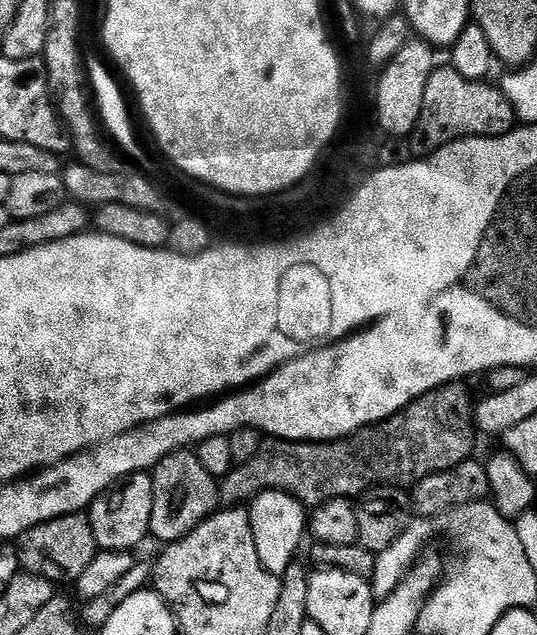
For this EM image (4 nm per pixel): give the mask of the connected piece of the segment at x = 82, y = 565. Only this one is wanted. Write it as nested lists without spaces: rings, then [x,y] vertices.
[[[83,513],[62,515],[41,525],[33,525],[24,535],[19,536],[17,550],[20,568],[26,574],[47,579],[53,585],[74,584],[81,577],[81,573],[89,569],[97,553],[91,520]]]

